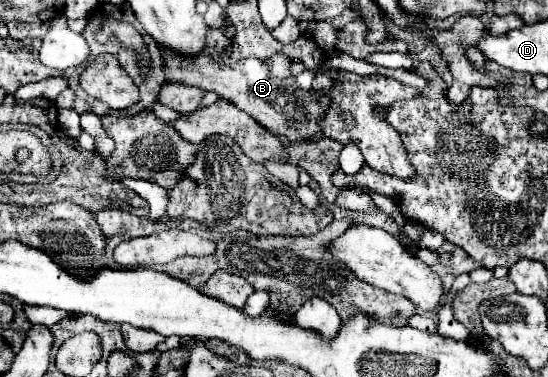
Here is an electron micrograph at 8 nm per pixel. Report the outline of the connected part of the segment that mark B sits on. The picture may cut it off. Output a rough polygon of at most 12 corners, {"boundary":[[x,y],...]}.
{"boundary":[[164,56],[164,82],[236,104],[286,140],[322,136],[326,98],[296,90],[290,60]]}

